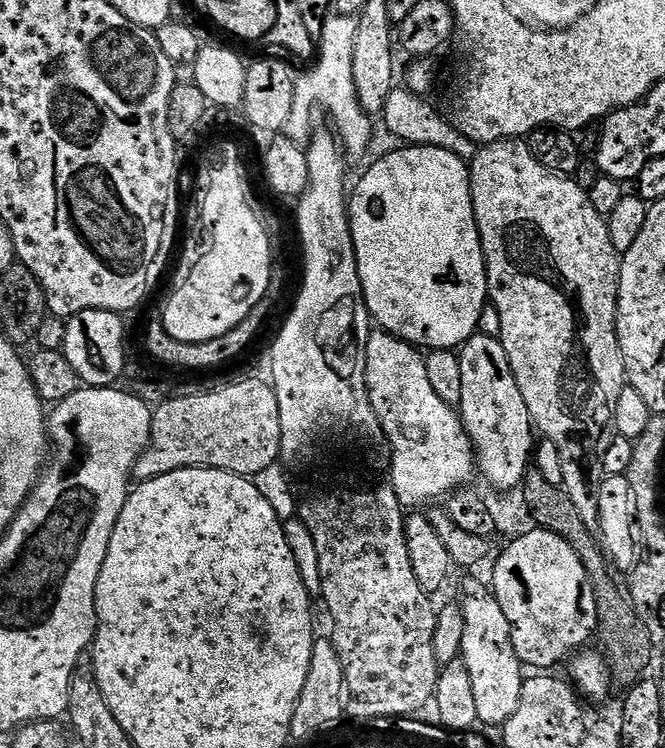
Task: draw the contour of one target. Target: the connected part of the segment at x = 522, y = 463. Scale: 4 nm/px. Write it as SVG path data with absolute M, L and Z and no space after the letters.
M477 334L463 346L458 359L462 374L462 394L458 405L458 415L464 424L464 433L472 442L472 451L475 463L478 465L478 472L481 472L489 480L488 484L493 489L519 489L525 481L525 472L530 465L528 455L532 452L534 425L532 415L528 412L526 402L522 398L522 390L518 390L514 370L510 370L510 358L506 358L506 350L500 345L500 341L495 335Z

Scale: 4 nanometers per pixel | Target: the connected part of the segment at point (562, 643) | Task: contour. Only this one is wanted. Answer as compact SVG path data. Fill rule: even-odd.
M533 531L525 536L517 535L512 540L513 544L499 553L500 568L490 568L490 587L500 588L500 596L496 601L502 606L516 634L514 650L520 648L518 658L521 665L528 670L552 670L559 660L567 661L573 653L587 645L584 643L591 638L596 624L598 628L598 600L596 604L593 581L589 579L579 554L569 542L552 532Z

